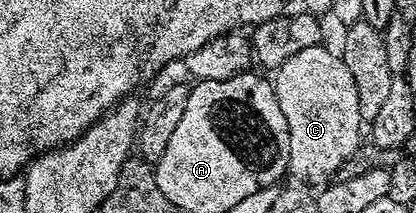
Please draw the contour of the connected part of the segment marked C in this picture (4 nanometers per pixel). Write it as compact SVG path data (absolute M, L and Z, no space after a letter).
M321 44L300 50L300 53L288 58L287 62L282 63L275 71L274 76L276 78L274 77L273 85L277 101L289 128L289 173L308 184L320 180L327 181L362 143L360 127L363 127L364 121L360 118L356 84L348 71L348 66L345 66L335 51L332 53Z

